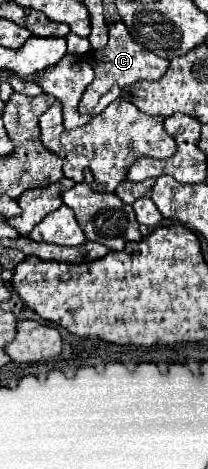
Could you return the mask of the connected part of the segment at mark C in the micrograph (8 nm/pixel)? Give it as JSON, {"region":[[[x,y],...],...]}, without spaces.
{"region":[[[116,21],[112,23],[110,27],[110,39],[108,39],[108,45],[106,49],[102,51],[90,51],[90,63],[94,67],[94,73],[96,73],[96,81],[90,83],[82,95],[82,101],[80,101],[80,107],[78,111],[82,113],[92,113],[92,109],[98,105],[100,97],[106,95],[112,87],[128,87],[128,85],[134,85],[136,81],[158,81],[164,77],[164,73],[168,71],[168,61],[166,59],[160,59],[158,55],[146,51],[144,47],[140,47],[128,33],[126,25],[122,21]]]}

